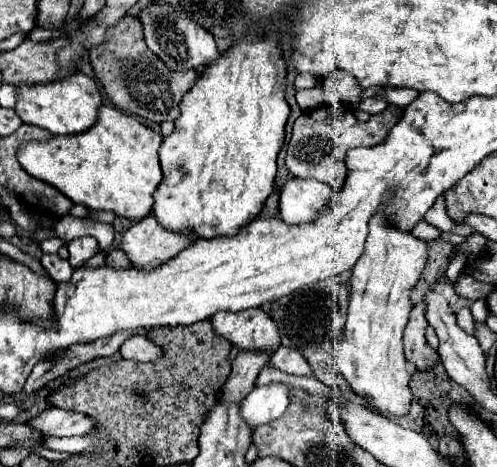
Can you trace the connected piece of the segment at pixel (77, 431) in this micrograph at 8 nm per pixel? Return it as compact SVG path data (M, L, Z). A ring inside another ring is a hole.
M51 407L43 411L39 417L35 417L31 423L37 431L49 437L71 437L71 435L89 435L91 431L97 431L97 421L89 415L77 413L77 411L65 411Z

